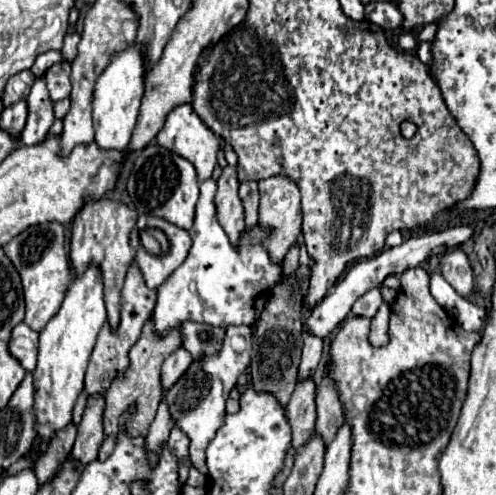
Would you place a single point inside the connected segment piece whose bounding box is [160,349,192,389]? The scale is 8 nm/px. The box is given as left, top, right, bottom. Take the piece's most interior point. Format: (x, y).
(175, 366)

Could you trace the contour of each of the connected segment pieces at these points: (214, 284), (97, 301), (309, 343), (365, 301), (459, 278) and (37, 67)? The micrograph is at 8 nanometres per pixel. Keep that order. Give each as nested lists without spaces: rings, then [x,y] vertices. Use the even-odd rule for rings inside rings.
[[[206,179],[200,183],[196,219],[192,229],[188,231],[194,243],[186,261],[158,289],[158,299],[152,311],[154,335],[168,335],[184,321],[192,319],[224,329],[232,325],[254,325],[260,317],[260,311],[256,309],[256,299],[262,295],[264,309],[270,289],[280,277],[280,265],[272,265],[268,253],[260,247],[260,239],[264,239],[262,227],[256,225],[252,231],[244,231],[238,249],[228,243],[224,229],[216,221],[216,207],[212,203],[214,193],[214,179]]]
[[[88,267],[88,271],[80,279],[74,279],[70,283],[60,311],[50,319],[50,323],[40,333],[38,363],[36,363],[36,371],[34,371],[34,389],[36,389],[34,391],[34,413],[36,413],[36,427],[34,429],[36,429],[38,445],[32,447],[30,453],[26,453],[26,459],[32,461],[32,469],[34,469],[34,463],[48,451],[56,433],[60,429],[64,429],[68,423],[72,423],[72,411],[74,411],[76,399],[84,387],[84,375],[86,375],[88,359],[90,359],[90,353],[96,345],[96,337],[98,337],[104,323],[106,323],[106,309],[104,309],[104,295],[102,295],[102,277],[100,277],[98,267]]]
[[[304,331],[304,349],[302,349],[302,363],[298,367],[298,381],[306,381],[310,379],[310,375],[314,375],[320,357],[322,357],[322,341]]]
[[[374,287],[361,296],[361,300],[356,299],[352,313],[354,315],[361,315],[363,317],[372,318],[377,313],[382,304],[382,294],[379,287]]]
[[[454,249],[452,253],[442,257],[440,273],[456,289],[456,293],[460,293],[462,297],[466,297],[472,291],[472,287],[474,287],[470,261],[464,255],[464,251],[460,251],[460,249]]]
[[[46,51],[46,53],[42,53],[42,55],[36,57],[36,61],[34,61],[34,65],[32,65],[32,73],[44,75],[44,71],[46,71],[48,67],[52,67],[54,63],[60,63],[60,61],[62,61],[60,51]]]

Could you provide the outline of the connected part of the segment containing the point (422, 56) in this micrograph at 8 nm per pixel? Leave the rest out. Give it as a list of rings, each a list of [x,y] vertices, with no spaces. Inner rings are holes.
[[[428,41],[418,43],[418,51],[416,51],[416,55],[418,55],[418,59],[420,59],[422,63],[426,63],[426,65],[434,63],[434,59],[432,59],[432,43],[428,43]]]

